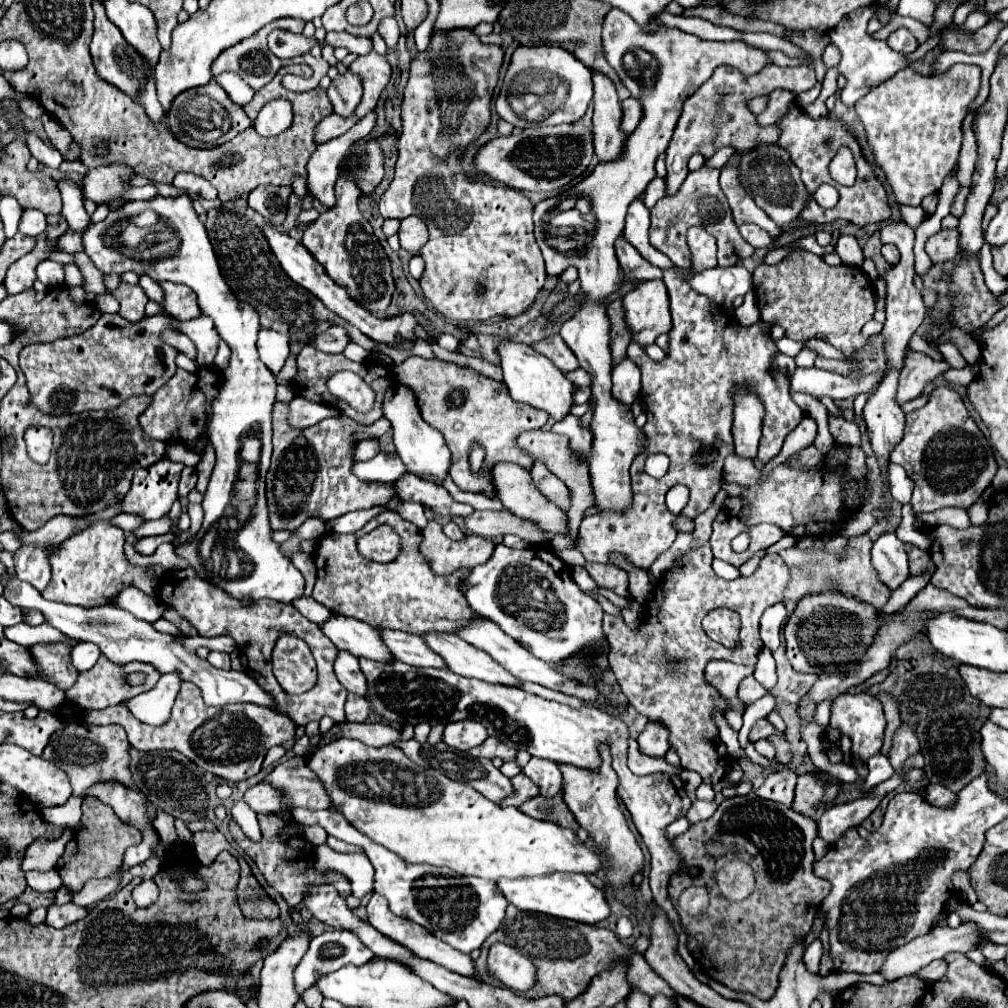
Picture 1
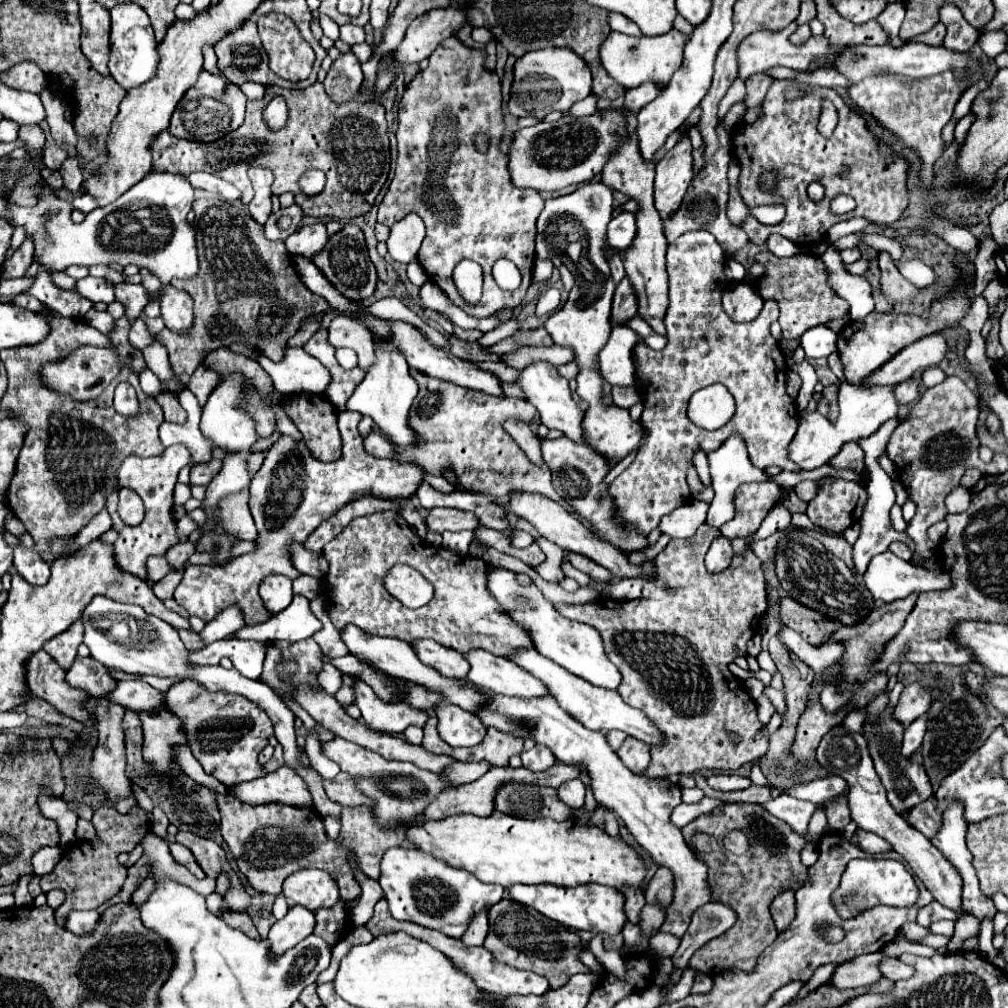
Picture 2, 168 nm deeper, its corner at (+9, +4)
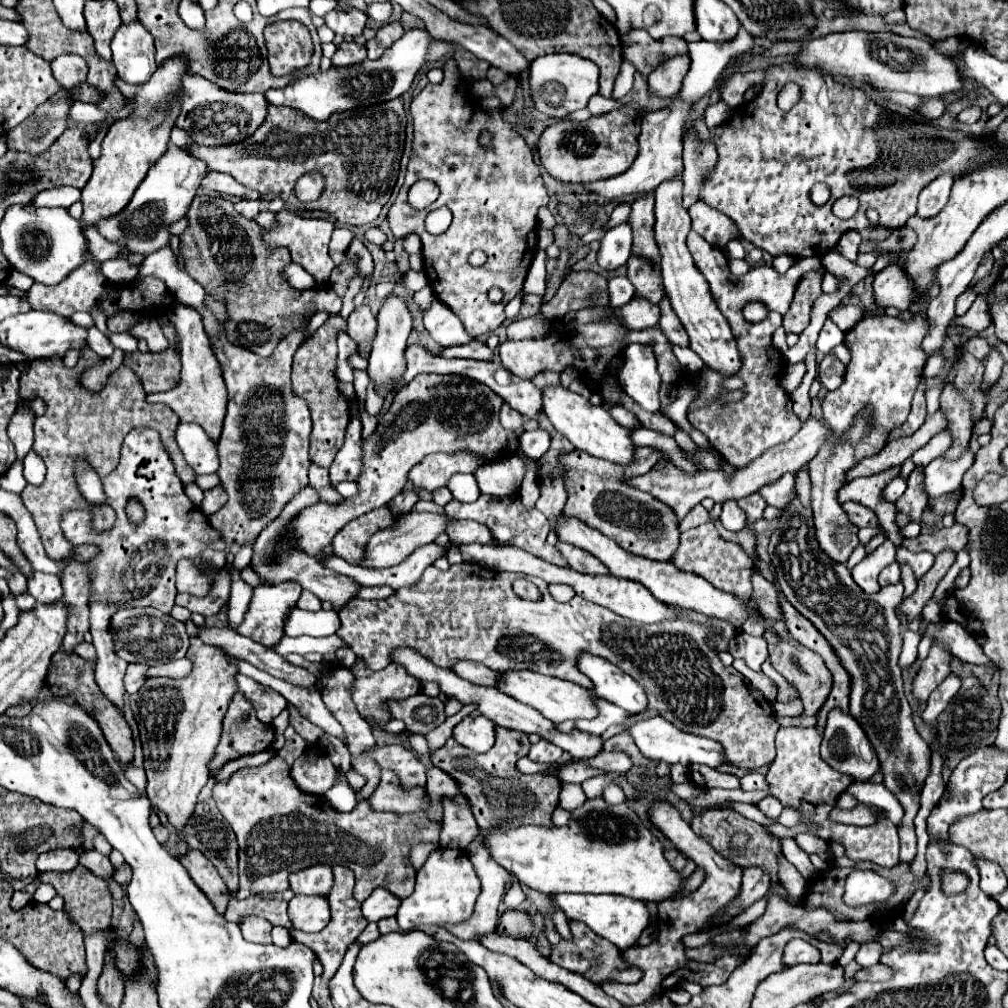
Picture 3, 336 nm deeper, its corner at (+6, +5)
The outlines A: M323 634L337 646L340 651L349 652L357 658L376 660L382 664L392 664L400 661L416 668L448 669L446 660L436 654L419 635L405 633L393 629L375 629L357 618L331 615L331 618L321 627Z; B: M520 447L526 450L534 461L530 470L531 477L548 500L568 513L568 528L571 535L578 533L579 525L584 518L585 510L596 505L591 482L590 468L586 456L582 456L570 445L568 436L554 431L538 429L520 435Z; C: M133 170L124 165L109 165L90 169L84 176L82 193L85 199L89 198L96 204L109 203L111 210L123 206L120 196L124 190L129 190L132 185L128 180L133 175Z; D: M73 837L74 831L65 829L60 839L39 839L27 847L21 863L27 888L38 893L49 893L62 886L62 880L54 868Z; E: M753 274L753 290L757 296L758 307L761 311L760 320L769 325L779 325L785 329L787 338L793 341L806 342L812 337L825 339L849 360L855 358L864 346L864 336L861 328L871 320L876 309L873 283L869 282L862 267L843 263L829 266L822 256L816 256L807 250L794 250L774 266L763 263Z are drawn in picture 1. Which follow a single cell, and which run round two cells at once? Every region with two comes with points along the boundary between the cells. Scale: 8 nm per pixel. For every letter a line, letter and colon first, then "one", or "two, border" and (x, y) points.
A: two, border (378, 629), (384, 645), (396, 660)
B: two, border (534, 461), (540, 459), (564, 484), (568, 490), (568, 512)
C: one
D: two, border (54, 869), (46, 871), (30, 870), (25, 873)
E: one

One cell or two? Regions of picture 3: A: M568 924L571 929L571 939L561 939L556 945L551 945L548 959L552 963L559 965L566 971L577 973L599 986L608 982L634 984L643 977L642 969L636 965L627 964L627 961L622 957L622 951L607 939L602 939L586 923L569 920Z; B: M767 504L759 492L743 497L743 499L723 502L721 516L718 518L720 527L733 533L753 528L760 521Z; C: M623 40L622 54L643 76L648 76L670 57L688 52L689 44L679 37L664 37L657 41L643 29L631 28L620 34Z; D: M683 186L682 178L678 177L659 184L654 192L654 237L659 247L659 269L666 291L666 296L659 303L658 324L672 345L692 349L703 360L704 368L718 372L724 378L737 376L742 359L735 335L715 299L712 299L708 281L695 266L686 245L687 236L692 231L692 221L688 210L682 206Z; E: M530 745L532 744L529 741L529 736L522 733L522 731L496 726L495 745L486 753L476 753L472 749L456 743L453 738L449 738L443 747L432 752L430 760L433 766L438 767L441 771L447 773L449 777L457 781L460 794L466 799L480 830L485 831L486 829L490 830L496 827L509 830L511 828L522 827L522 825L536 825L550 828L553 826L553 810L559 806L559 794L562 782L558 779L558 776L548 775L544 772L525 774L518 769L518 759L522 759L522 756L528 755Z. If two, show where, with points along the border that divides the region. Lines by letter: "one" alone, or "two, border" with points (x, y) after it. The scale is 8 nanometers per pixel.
A: one
B: two, border (737, 501), (736, 503), (746, 515), (750, 528)
C: one
D: two, border (666, 295), (670, 306), (686, 333), (690, 347)
E: one

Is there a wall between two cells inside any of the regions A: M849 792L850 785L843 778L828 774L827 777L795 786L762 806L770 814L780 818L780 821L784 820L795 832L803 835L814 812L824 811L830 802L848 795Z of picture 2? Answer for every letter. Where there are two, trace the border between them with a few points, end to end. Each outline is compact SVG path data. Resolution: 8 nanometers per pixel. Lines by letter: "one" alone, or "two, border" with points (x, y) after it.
A: two, border (847, 785), (838, 795), (821, 803), (814, 804), (786, 792)

